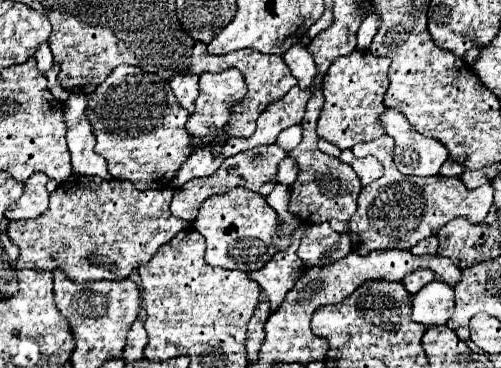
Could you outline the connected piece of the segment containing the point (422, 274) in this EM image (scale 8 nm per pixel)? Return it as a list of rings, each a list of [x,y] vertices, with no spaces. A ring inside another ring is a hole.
[[[416,270],[416,272],[412,272],[410,276],[406,276],[404,278],[404,288],[408,290],[408,294],[416,294],[416,292],[420,292],[420,288],[424,286],[424,284],[430,284],[432,280],[436,280],[436,276],[434,276],[434,272],[432,270]]]

